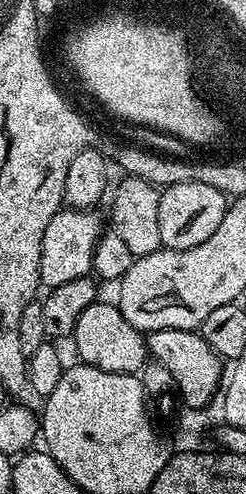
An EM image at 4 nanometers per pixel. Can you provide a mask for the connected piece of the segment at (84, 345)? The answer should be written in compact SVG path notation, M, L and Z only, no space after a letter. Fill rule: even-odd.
M97 300L90 303L82 316L78 316L78 324L71 341L76 342L76 350L80 353L79 361L83 365L102 368L106 372L139 375L140 369L150 358L145 335L138 328L134 328L111 301L108 303Z

